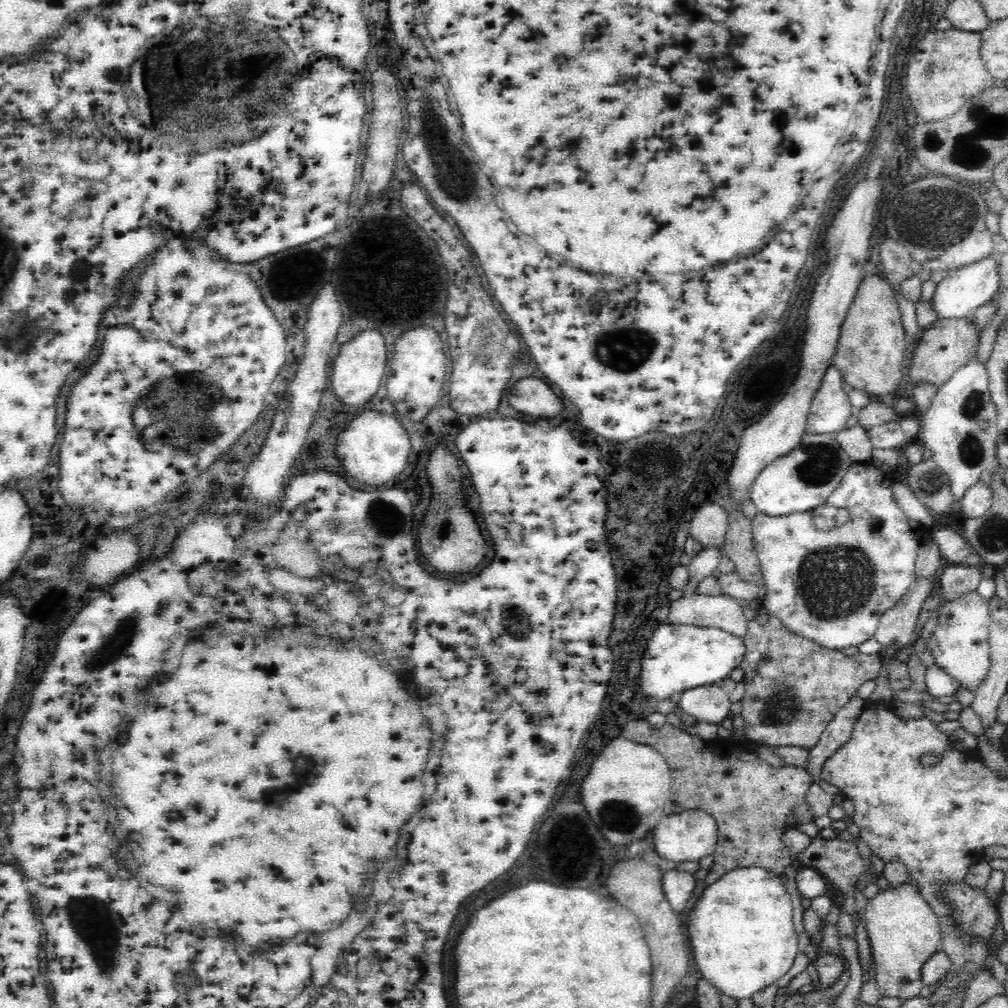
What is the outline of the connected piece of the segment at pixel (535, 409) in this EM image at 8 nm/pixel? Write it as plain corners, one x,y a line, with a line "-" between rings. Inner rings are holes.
534,376
520,378
512,386
508,400
514,410
526,412
530,416
552,418
562,412
562,400
548,388
546,382

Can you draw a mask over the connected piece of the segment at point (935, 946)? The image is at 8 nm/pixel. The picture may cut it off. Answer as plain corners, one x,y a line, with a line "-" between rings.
906,880
898,888
890,885
867,902
866,930
874,956
876,987
880,997
894,997
904,1001
919,996
925,986
922,966
932,954
940,951
942,943
937,915
918,894
911,880

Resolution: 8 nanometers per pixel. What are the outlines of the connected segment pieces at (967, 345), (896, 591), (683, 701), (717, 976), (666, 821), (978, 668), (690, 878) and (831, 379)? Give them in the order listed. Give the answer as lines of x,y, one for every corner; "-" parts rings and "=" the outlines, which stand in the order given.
939,318
924,330
916,349
909,352
912,366
909,371
910,384
929,382
936,388
948,382
948,379
968,360
974,358
979,349
978,327
972,323
972,318
=
870,461
854,462
841,484
830,494
827,502
824,505
839,508
846,508
850,513
850,520
844,525
834,527
834,530
820,530
813,523
814,513
807,512
792,512
787,516
767,516
762,512
757,512
756,516
751,520
751,529
753,532
754,548
757,552
757,557
761,563
761,572
765,581
766,595
760,600
760,604
772,615
777,616
792,632
803,636
804,638
813,640
816,644
822,645
830,650
842,650
842,648
850,648
850,646
859,646
862,642
870,639
876,632
881,616
890,610
904,595
909,592
910,586
916,582
917,575
915,574
915,563
917,560
918,547
921,546
924,534
927,529
918,525
914,520
911,520
900,509
894,494
892,486
894,479
886,472
875,468
=
715,683
682,691
678,705
697,721
718,725
730,714
732,703
720,683
=
754,865
735,868
710,883
688,914
686,934
697,969
722,995
736,1000
750,998
774,985
791,969
798,955
798,935
793,926
792,898
785,883
780,876
766,868
=
690,809
677,813
665,814
653,828
654,848
660,858
666,858
674,862
699,861
708,854
716,853
718,841
718,827
716,819
708,811
702,809
=
977,590
962,595
959,599
944,601
937,610
937,625
927,642
935,663
964,688
976,692
988,674
990,660
989,601
982,598
=
672,869
662,874
664,896
676,913
684,910
694,888
696,888
696,878
692,872
=
830,364
810,402
807,434
836,434
846,429
852,406
848,395
842,391
843,382
842,373

